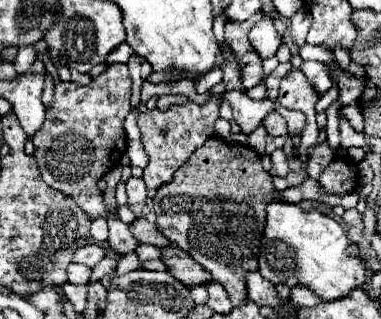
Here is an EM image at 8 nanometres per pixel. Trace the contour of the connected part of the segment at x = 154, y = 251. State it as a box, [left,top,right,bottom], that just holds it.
[137,245,161,263]

